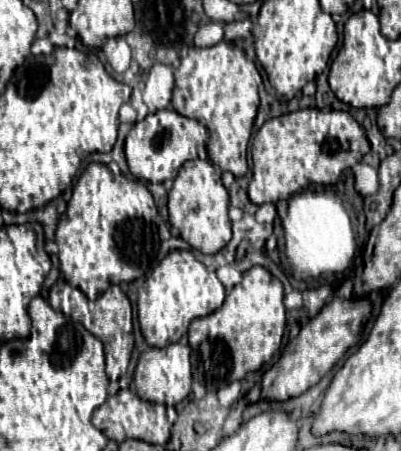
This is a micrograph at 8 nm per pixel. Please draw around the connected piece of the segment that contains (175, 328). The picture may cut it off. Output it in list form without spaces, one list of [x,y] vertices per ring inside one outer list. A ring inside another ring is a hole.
[[[190,250],[170,252],[146,278],[138,290],[138,322],[148,346],[164,348],[166,344],[178,342],[190,322],[200,316],[208,316],[218,310],[224,302],[224,286],[216,278],[214,270],[208,270],[194,258]]]

